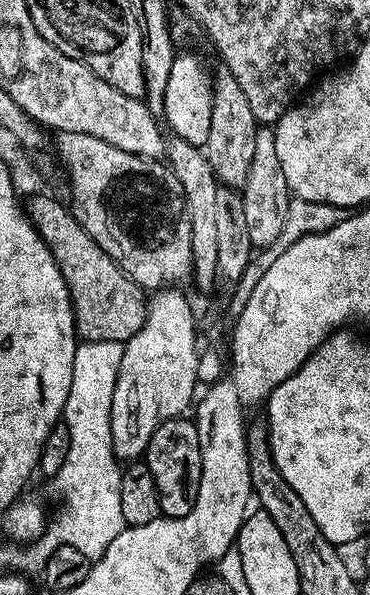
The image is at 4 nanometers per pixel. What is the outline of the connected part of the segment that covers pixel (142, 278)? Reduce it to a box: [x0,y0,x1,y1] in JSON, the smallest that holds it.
[54,131,192,291]

